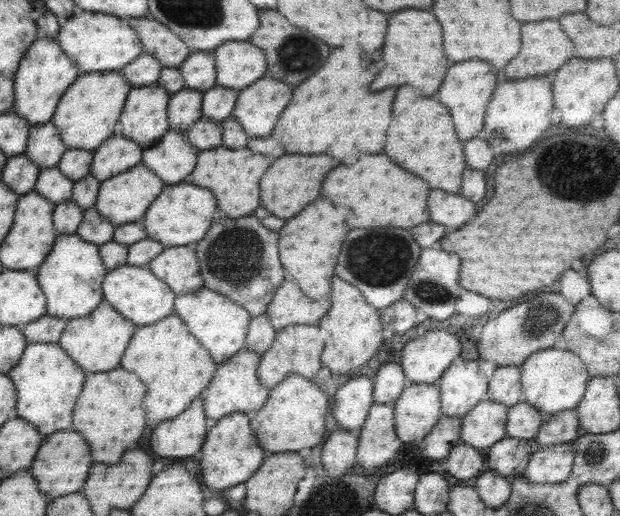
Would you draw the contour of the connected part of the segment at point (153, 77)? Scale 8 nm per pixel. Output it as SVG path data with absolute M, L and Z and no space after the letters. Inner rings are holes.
M143 52L118 72L124 75L132 88L149 87L156 84L163 67L154 56Z

